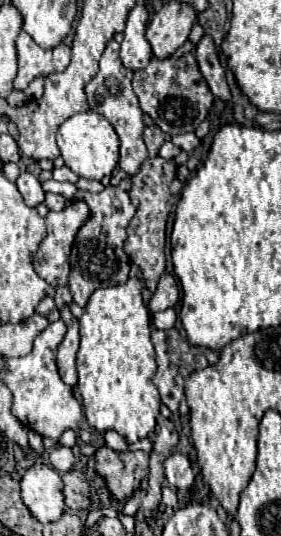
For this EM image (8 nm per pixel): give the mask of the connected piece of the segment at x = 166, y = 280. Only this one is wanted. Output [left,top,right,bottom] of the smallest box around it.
[149,273,179,313]

